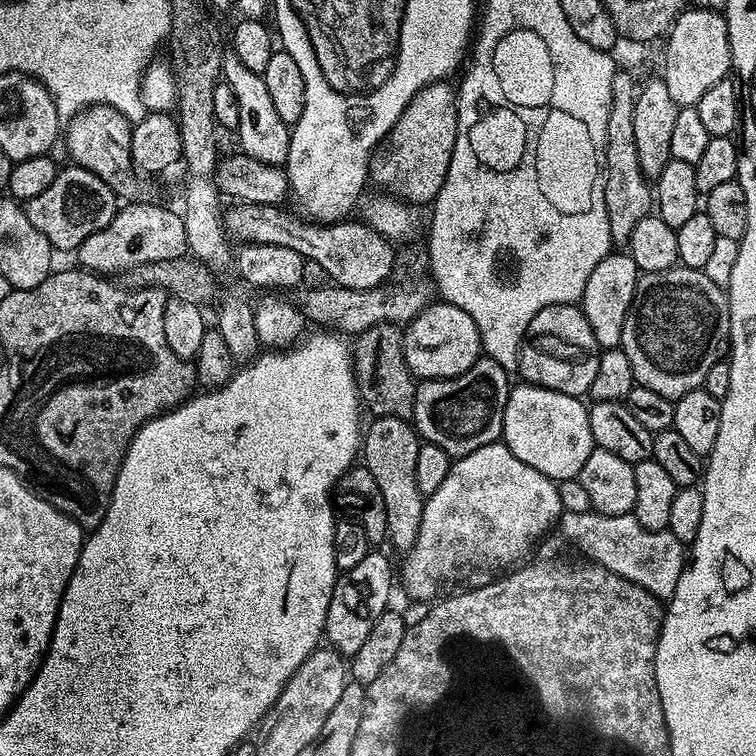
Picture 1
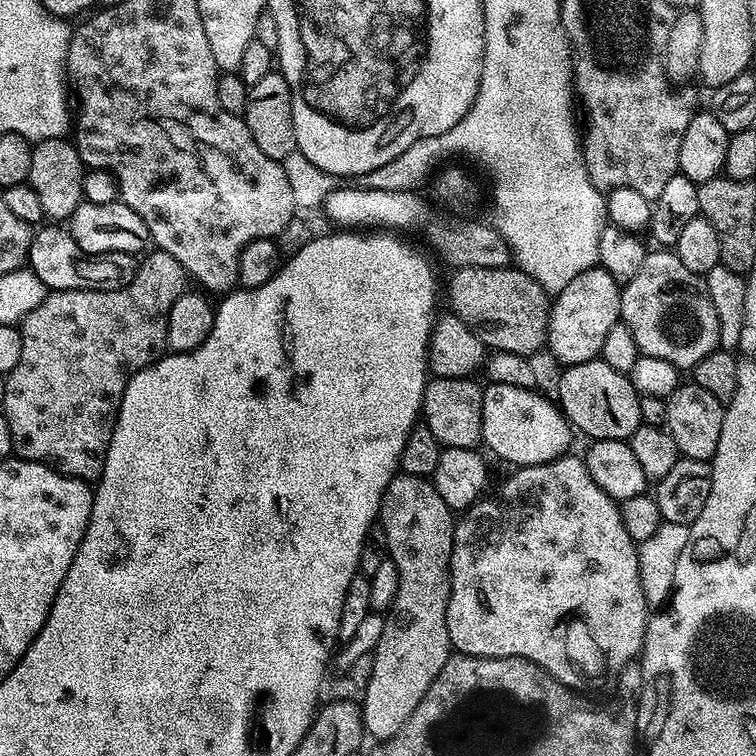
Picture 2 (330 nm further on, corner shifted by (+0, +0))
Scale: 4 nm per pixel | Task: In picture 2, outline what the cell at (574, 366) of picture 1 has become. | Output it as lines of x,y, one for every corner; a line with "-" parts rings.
597,266
582,270
582,274
578,274
574,282
569,282
566,290
555,293
551,301
547,351
552,351
564,366
597,359
602,350
602,342
606,342
607,332
621,323
621,291
621,285
605,268

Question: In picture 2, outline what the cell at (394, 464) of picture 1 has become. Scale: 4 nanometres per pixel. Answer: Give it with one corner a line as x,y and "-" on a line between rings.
398,474
390,482
390,486
386,486
386,494
380,503
378,524
386,534
388,559
394,562
394,566
398,566
398,594
394,598
392,607
387,609
386,615
384,616
382,638
378,638
378,646
376,647
376,651
372,653
373,669
370,675
370,682
362,689
362,696
364,696
364,700
362,699
362,717
364,719
365,733
369,737
373,736
373,741
383,742
392,739
393,736
397,736
403,730
404,723
408,721
410,714
414,714
418,702
422,702
426,690
430,690
434,678
438,678
442,666
446,666
448,657
453,655
454,652
452,643
450,642
450,634
446,630
446,610
448,609
450,590
452,589
452,530
454,527
454,513
452,509
446,506
446,502
442,502
442,494
438,494
438,490
432,485
431,479
423,480
417,476

